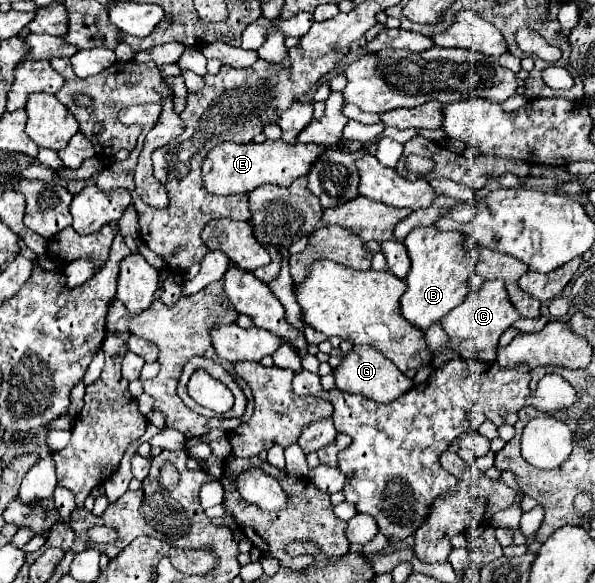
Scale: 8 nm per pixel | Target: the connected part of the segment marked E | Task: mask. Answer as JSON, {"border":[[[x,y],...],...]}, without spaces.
{"border":[[[266,140],[264,144],[230,144],[230,142],[222,142],[218,144],[214,150],[208,152],[208,156],[204,158],[202,164],[202,180],[208,192],[212,194],[232,194],[232,190],[254,190],[262,184],[278,184],[278,186],[290,186],[296,178],[306,176],[314,164],[314,160],[318,160],[318,156],[322,156],[322,152],[326,152],[328,148],[334,146],[326,146],[326,144],[286,144],[282,140]]]}

